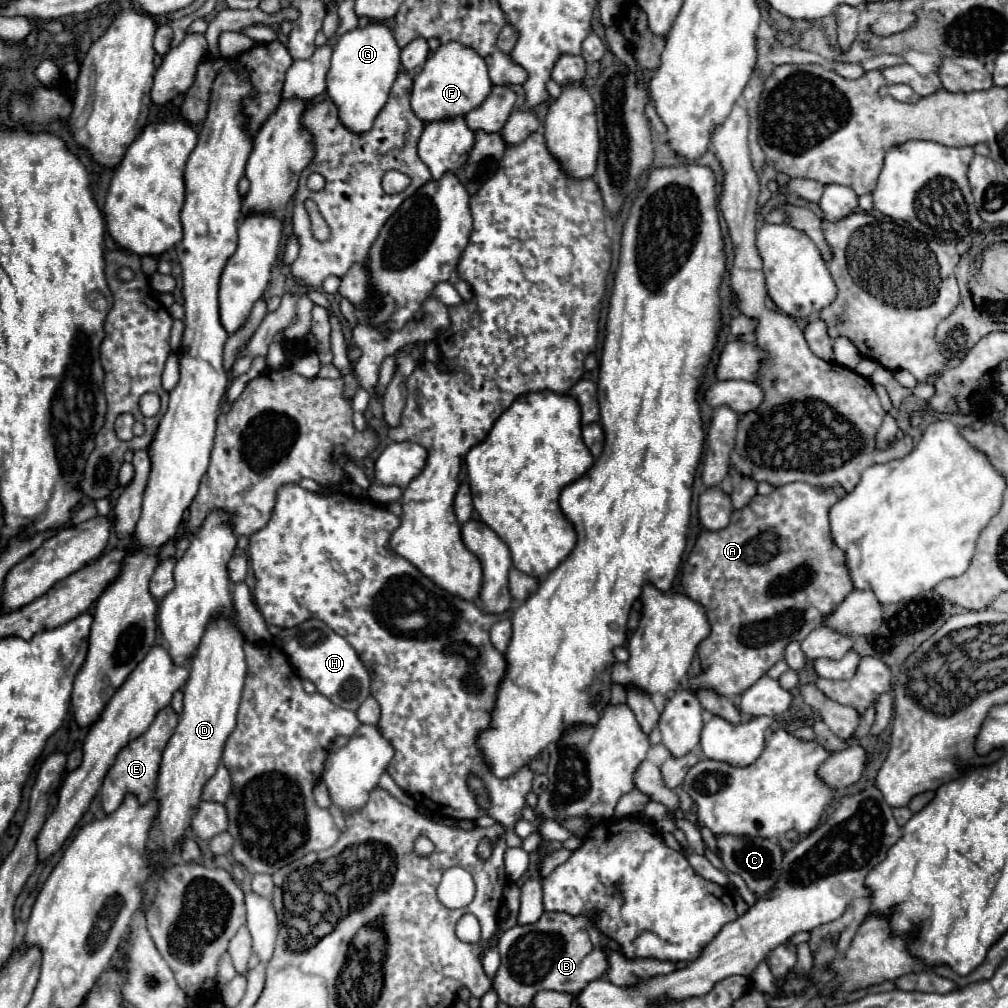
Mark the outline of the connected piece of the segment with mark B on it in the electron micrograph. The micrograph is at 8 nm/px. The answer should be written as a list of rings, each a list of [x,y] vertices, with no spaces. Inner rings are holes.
[[[544,912],[536,924],[530,926],[512,926],[500,936],[498,942],[500,952],[500,968],[494,980],[494,988],[498,998],[508,1006],[528,1006],[532,998],[540,990],[556,990],[556,992],[572,992],[578,994],[588,982],[598,980],[606,974],[606,942],[602,932],[594,926],[592,918],[588,916],[570,916],[564,912]]]

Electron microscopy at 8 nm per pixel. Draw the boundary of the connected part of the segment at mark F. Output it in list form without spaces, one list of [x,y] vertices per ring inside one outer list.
[[[446,42],[430,54],[426,64],[422,66],[422,72],[414,78],[410,102],[414,114],[424,122],[446,120],[450,116],[464,116],[480,106],[490,90],[492,82],[484,58],[460,42]]]

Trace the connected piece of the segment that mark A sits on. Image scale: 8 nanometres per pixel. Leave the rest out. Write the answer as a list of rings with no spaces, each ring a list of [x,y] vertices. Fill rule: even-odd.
[[[794,482],[776,488],[768,496],[756,494],[750,504],[732,512],[726,528],[716,532],[704,530],[700,534],[684,564],[682,586],[692,600],[706,608],[712,632],[698,644],[702,674],[690,678],[690,690],[710,688],[722,696],[742,694],[776,662],[784,660],[784,650],[790,642],[802,642],[814,628],[820,628],[854,590],[846,554],[834,544],[830,534],[828,512],[838,500],[832,488]]]

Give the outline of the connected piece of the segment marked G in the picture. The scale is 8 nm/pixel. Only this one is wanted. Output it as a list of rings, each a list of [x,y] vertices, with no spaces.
[[[370,22],[364,28],[344,32],[334,46],[332,66],[328,70],[328,96],[338,106],[338,116],[342,124],[346,124],[346,128],[350,128],[352,132],[368,132],[372,128],[374,118],[384,108],[398,72],[400,72],[400,46],[396,44],[392,30],[384,22]]]

